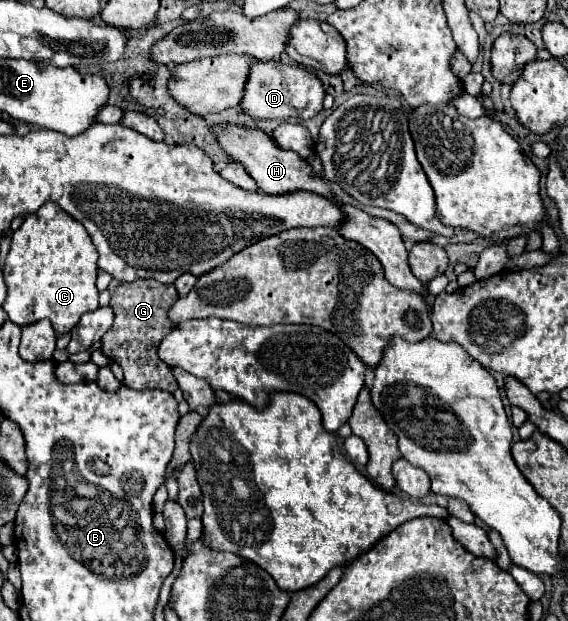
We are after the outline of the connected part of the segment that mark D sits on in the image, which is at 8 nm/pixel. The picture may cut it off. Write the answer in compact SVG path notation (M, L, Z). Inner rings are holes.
M255 61L255 67L251 67L251 79L247 83L247 97L243 97L241 107L251 117L261 119L311 119L323 109L323 97L325 89L315 73L299 65L285 65L279 61Z

